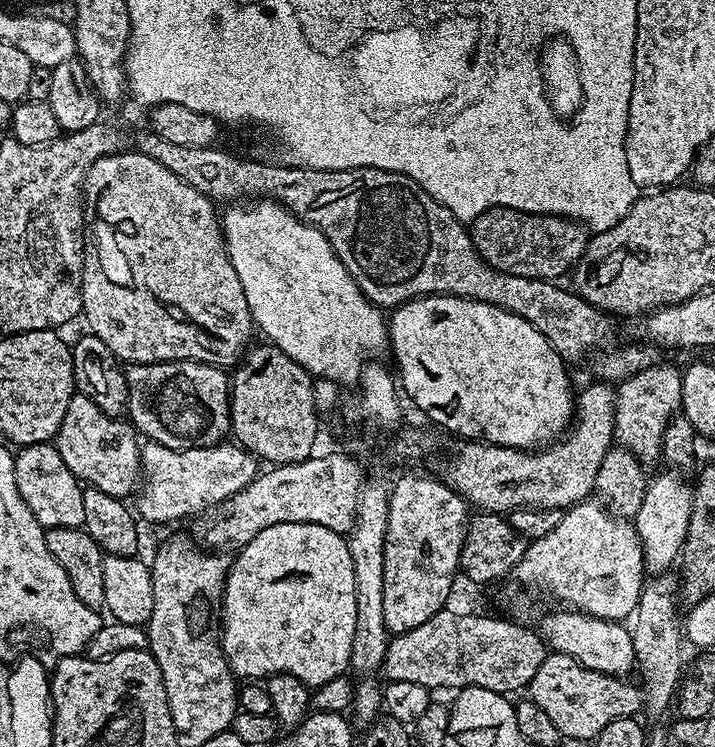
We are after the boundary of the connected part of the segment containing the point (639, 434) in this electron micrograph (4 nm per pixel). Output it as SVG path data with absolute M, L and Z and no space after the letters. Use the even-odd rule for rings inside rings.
M657 362L646 370L619 381L614 406L615 443L630 450L630 454L640 459L641 464L651 466L656 459L661 459L664 431L670 418L681 411L681 402L682 372L672 364Z

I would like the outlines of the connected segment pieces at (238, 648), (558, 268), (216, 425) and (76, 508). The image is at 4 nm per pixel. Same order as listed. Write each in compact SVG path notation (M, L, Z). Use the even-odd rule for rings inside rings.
M282 522L278 526L266 526L266 530L250 538L250 542L243 545L237 552L240 553L237 554L236 560L234 556L229 563L224 594L218 604L218 639L232 675L244 682L260 682L269 676L277 676L285 672L298 678L312 690L320 688L331 679L345 675L350 668L351 646L354 641L354 626L358 611L354 603L354 562L350 558L347 539L341 533L330 530L326 526Z
M491 208L480 215L477 220L471 221L470 231L472 234L472 247L476 249L476 253L482 257L490 266L494 266L494 270L502 270L506 274L518 274L518 278L538 278L539 280L550 280L553 282L559 281L559 276L564 276L575 269L576 263L582 258L582 254L586 250L590 239L590 232L585 225L579 220L570 220L562 216L542 216L538 212L524 212L522 210L514 210L513 208Z
M193 360L130 364L124 368L124 377L129 390L128 412L130 420L141 437L148 436L144 438L171 448L201 448L221 443L229 435L230 376L223 367L215 364L199 364Z
M55 443L25 444L15 453L14 482L18 482L18 494L22 494L22 502L30 506L34 518L44 529L49 528L83 528L84 507L82 494L84 488L74 474L70 474L70 466L62 462L62 454L58 454Z

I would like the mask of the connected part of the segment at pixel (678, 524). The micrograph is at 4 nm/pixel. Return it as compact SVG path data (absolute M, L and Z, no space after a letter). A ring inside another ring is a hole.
M668 471L672 472L660 472L649 479L642 506L638 506L638 514L634 517L636 536L644 551L644 566L652 574L667 573L672 568L672 562L681 557L687 526L690 524L693 489L689 481L680 477L683 475L679 471Z

